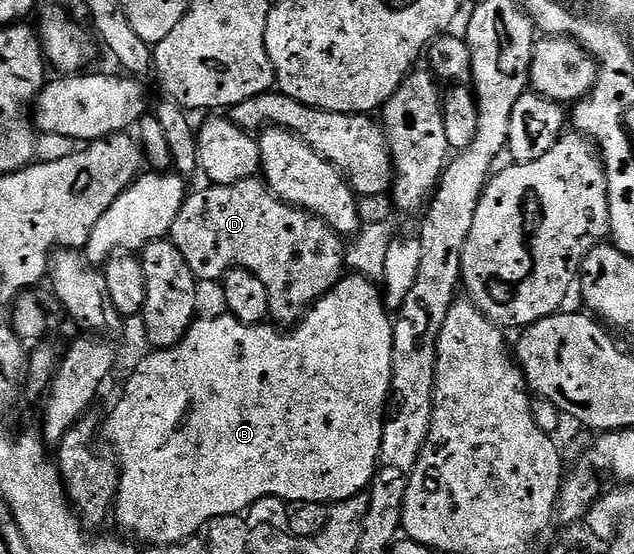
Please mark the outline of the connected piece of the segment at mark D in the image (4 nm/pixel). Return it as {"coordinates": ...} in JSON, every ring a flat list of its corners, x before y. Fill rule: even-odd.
{"coordinates":[[257,177,230,185,210,184,208,188,202,193,190,192,186,196,171,230,173,244,179,247,183,259,187,259,187,267,191,267,193,274,202,282,220,282,230,269,251,271,263,279,263,287,267,287,272,316,277,316,278,322,288,323,300,322,318,299,328,295,341,282,346,272,347,245,342,234,335,232,323,218,280,201,264,180]]}

